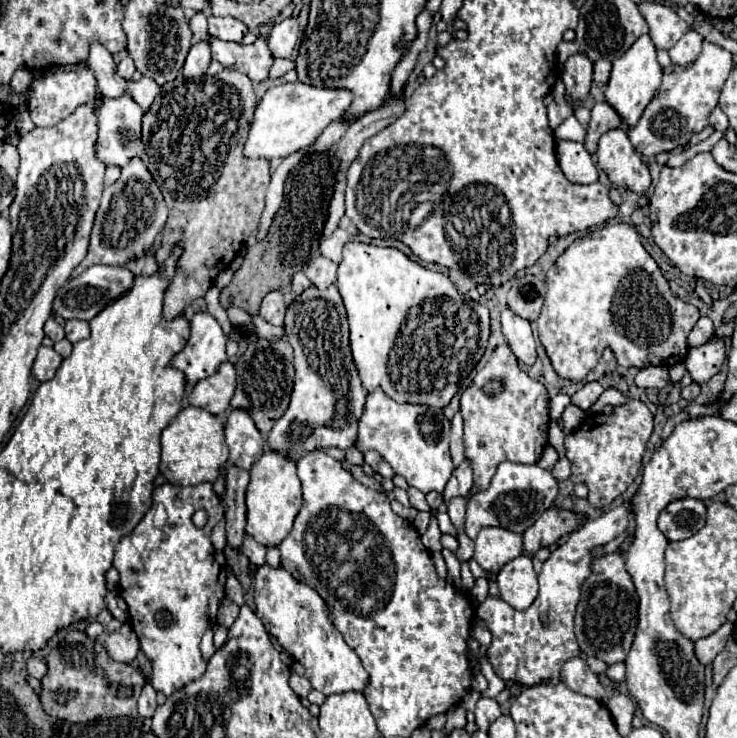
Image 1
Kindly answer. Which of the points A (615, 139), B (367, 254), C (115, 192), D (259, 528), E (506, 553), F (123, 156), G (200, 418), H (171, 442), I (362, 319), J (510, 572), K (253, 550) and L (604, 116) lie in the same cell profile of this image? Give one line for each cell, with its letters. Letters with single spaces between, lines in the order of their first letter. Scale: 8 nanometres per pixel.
A
B I
C
D
E
F
G H
J
K
L

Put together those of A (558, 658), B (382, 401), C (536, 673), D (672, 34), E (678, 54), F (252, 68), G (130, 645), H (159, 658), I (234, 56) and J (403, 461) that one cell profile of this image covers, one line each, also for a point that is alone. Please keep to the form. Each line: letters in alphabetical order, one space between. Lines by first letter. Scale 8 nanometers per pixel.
A C
B J
D
E
F I
G
H

